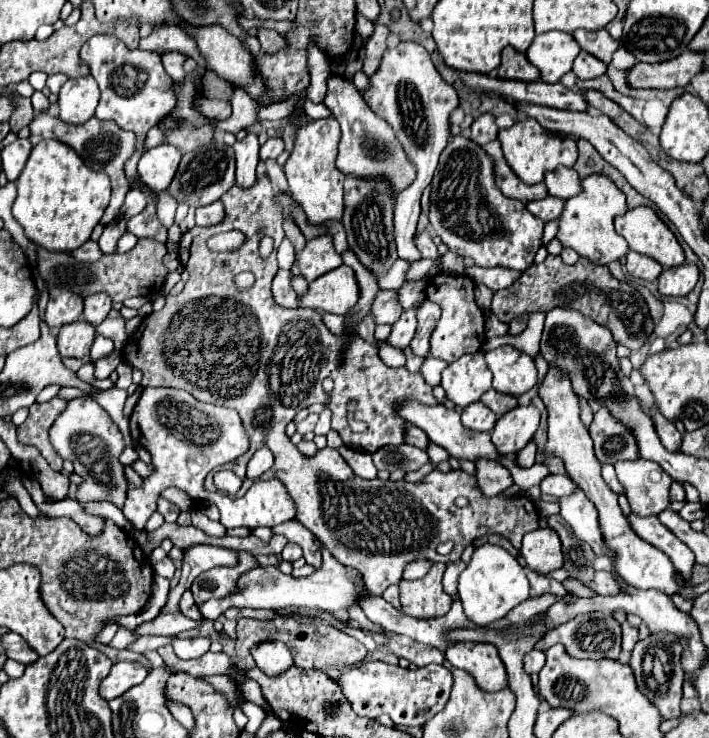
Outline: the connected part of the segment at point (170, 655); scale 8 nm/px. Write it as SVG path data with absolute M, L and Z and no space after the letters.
M169 644L161 646L157 652L163 658L163 662L167 662L173 668L173 672L185 670L187 674L199 676L199 678L217 676L217 674L219 676L229 676L235 682L235 686L237 686L237 698L239 698L239 702L247 700L245 694L243 694L243 690L241 690L241 680L237 678L237 672L241 672L245 676L245 670L241 670L235 664L235 660L231 656L227 656L225 652L219 652L219 654L207 652L201 658L195 658L195 660L181 660L181 658L177 658L175 652L173 652L173 646L169 646Z

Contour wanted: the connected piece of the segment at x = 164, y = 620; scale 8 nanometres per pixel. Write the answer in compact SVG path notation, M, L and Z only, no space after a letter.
M181 612L159 614L159 616L153 618L151 622L141 624L141 626L135 630L135 634L137 634L137 636L179 636L181 632L191 630L191 628L197 628L197 626L201 626L203 622L205 622L205 618L199 620L199 622L195 622L195 620L187 618L187 616L183 616Z

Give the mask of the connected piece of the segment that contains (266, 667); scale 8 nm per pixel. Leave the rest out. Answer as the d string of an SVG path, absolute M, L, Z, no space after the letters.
M263 642L259 646L251 648L251 656L257 662L257 668L261 668L267 676L275 676L285 672L293 666L291 652L283 642Z

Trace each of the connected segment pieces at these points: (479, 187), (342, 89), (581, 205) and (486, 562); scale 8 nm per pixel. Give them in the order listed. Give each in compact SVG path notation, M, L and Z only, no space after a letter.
M455 136L439 158L435 178L431 180L429 222L435 228L435 234L443 240L443 244L449 246L451 252L463 258L465 256L473 258L473 262L481 268L501 266L501 268L511 268L519 272L525 272L533 264L535 252L541 248L541 236L543 236L543 226L545 226L539 218L535 218L525 208L523 202L501 194L501 190L495 186L491 158L487 156L487 152L475 142L461 138L461 136Z
M343 76L329 78L329 90L323 102L333 118L341 126L341 140L339 140L339 154L337 154L337 168L343 174L353 174L359 178L375 178L391 182L393 198L397 198L403 186L409 186L415 180L415 166L407 162L407 154L403 154L403 146L395 140L395 132L383 118L379 118L367 102L361 98L359 90L345 80Z
M591 174L581 180L581 192L569 200L565 200L563 214L559 216L559 232L557 240L563 248L573 248L579 256L595 262L595 264L609 264L613 260L621 260L627 252L627 240L619 236L613 228L613 218L617 214L625 214L625 194L603 174Z
M483 544L473 552L471 562L461 572L457 580L457 592L463 602L467 618L477 626L489 626L501 620L511 608L527 600L529 580L525 576L525 568L517 562L515 556L511 556L501 546Z

